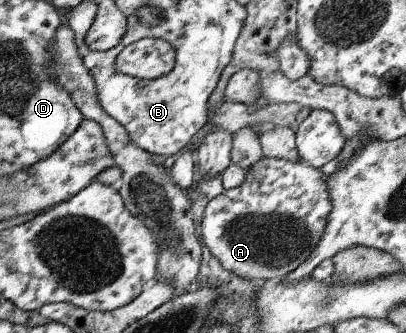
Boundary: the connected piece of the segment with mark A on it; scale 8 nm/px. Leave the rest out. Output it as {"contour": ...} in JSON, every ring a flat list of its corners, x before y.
{"contour":[[262,157,246,170,241,185,223,190,207,202,199,225,201,241,225,271,249,282,270,278,279,280,307,260,324,233,331,212,326,183,325,175,302,161]]}

